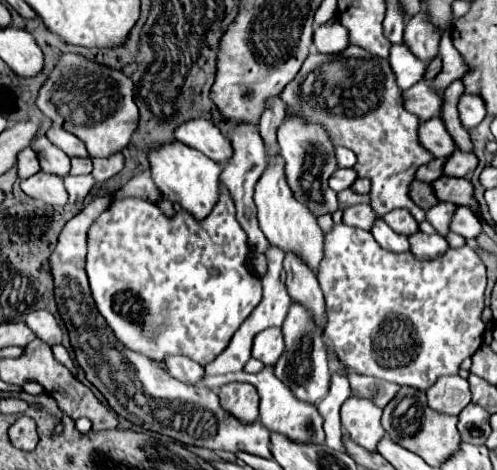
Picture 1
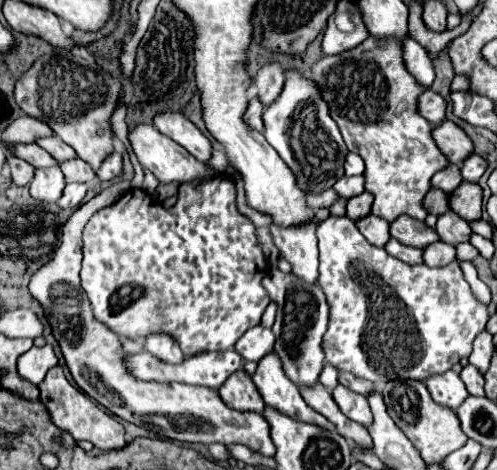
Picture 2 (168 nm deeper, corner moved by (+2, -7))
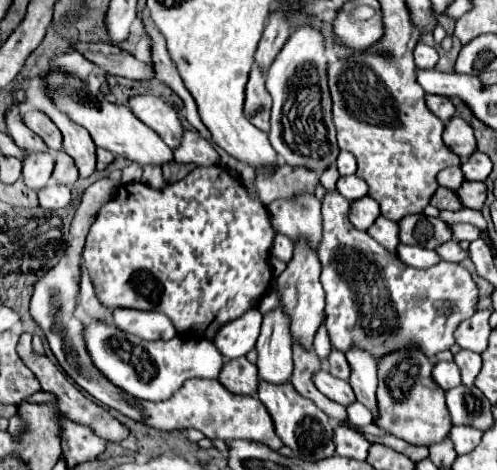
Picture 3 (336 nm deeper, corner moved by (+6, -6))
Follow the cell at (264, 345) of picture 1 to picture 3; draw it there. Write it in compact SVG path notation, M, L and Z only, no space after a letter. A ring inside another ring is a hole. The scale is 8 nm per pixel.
M251 309L241 317L223 323L213 337L213 345L227 361L247 355L255 347L261 329L261 319L263 315L257 309Z

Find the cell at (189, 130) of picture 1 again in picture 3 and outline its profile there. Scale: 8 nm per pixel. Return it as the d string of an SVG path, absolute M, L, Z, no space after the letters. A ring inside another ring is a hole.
M135 95L129 97L129 109L139 117L147 127L151 127L171 149L181 143L181 123L175 109L159 97L153 95Z

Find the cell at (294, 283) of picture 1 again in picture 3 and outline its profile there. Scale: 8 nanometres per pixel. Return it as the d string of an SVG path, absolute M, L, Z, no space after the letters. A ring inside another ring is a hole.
M299 193L291 199L277 199L267 205L271 223L277 233L285 233L289 239L297 241L299 235L305 235L311 241L311 247L319 245L321 239L321 203L313 193Z

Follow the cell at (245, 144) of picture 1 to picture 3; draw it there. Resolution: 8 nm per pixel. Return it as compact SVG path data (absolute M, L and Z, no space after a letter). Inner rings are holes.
M253 65L245 87L245 117L253 125L269 125L271 95L265 89L265 71Z

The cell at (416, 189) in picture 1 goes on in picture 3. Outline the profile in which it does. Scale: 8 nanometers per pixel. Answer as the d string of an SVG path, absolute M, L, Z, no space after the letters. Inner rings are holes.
M439 187L431 199L431 205L437 207L437 209L449 209L449 211L459 211L463 209L459 197L455 191L451 189L445 189L445 187Z

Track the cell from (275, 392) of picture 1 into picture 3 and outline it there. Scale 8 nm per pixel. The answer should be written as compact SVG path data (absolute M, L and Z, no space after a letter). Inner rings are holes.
M279 303L275 309L263 315L261 333L257 339L259 379L269 383L289 381L289 375L293 373L291 345L293 339L289 331L289 315Z

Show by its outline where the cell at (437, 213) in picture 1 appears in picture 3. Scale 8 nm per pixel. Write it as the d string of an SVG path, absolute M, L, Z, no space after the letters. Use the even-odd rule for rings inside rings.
M457 223L457 225L451 225L453 227L453 239L455 241L475 241L481 237L481 231L475 227L475 225L469 225L469 223Z

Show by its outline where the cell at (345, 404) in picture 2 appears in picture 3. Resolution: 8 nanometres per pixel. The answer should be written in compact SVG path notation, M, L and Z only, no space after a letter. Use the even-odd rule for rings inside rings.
M319 369L315 375L313 375L313 383L317 385L317 389L327 395L329 399L341 403L341 405L349 405L355 401L355 395L353 395L353 389L349 387L347 381L341 381L333 375L329 375L329 371L323 371Z

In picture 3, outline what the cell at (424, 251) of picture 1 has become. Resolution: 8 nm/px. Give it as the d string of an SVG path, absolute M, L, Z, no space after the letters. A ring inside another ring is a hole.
M449 241L449 243L443 243L437 253L443 257L443 261L453 261L453 263L461 263L463 259L467 259L467 251L461 249L461 245L457 241Z

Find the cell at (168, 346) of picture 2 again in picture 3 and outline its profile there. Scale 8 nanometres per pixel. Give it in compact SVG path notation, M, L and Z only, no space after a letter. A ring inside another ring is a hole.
M129 307L113 309L113 321L121 331L129 331L141 339L173 339L177 335L173 323L165 319L159 311L141 311Z

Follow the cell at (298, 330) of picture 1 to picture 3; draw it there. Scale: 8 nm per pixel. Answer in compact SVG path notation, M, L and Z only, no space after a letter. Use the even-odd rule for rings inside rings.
M305 237L297 239L293 257L287 269L275 279L275 283L277 283L277 291L281 293L285 311L291 315L291 335L303 347L313 347L313 335L317 333L325 313L325 291L319 281L319 275L321 275L321 261L317 257L317 249L311 249Z

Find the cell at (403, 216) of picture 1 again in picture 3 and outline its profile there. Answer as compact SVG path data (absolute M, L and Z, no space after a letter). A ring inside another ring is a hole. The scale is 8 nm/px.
M423 213L403 217L399 221L399 229L401 243L419 245L425 249L437 249L453 237L451 227L447 223L443 223L439 217L427 217Z

